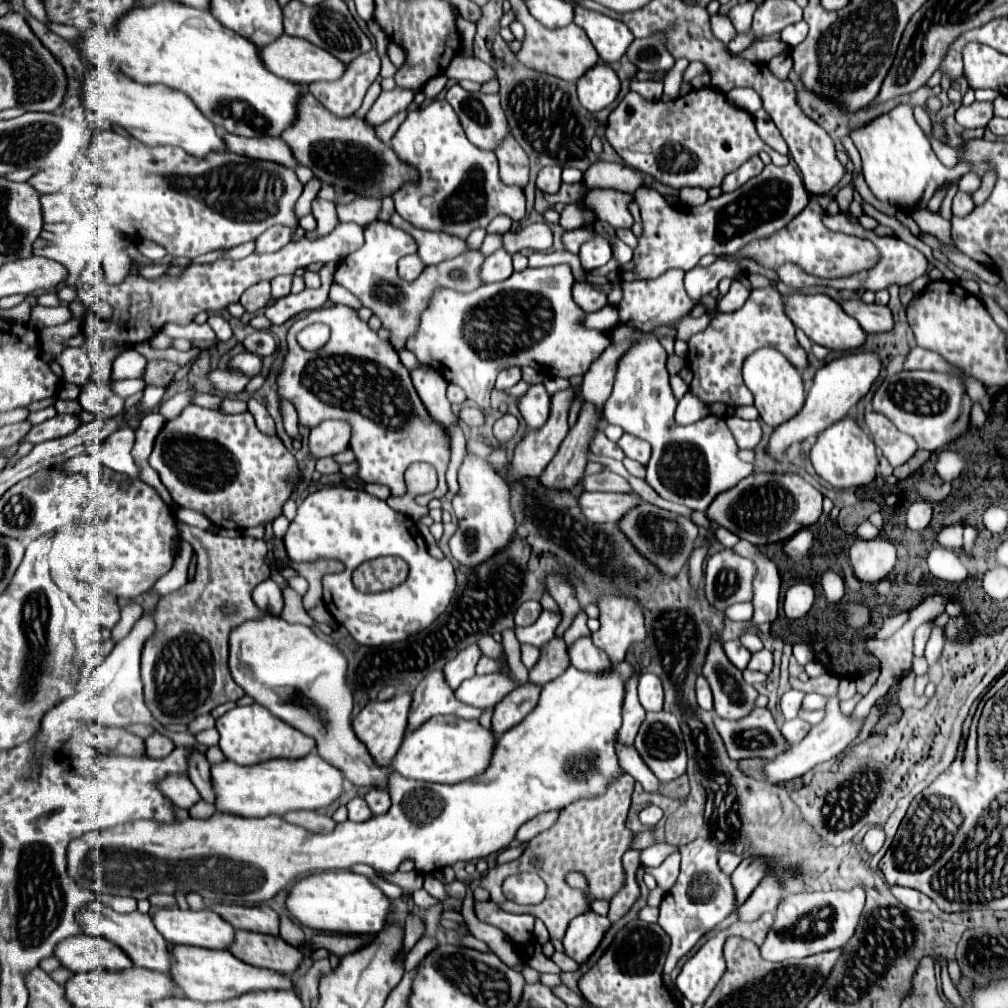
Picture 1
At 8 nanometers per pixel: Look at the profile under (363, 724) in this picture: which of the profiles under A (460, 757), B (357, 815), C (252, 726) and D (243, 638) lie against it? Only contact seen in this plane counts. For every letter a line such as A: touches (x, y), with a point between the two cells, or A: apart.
A: touches (397, 751)
B: apart
C: apart
D: touches (365, 746)

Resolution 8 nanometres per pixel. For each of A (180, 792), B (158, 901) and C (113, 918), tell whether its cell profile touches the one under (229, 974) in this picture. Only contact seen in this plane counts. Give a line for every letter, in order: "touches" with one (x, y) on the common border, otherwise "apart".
A: apart
B: apart
C: touches (173, 958)

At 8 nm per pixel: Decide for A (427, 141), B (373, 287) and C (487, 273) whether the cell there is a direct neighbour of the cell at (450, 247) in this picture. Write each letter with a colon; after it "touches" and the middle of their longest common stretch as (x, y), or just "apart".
A: touches (428, 229)
B: touches (406, 233)
C: apart

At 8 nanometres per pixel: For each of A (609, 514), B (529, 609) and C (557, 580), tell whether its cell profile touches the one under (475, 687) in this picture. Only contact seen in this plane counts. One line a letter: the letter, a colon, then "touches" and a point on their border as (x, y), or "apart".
A: apart
B: apart
C: apart

